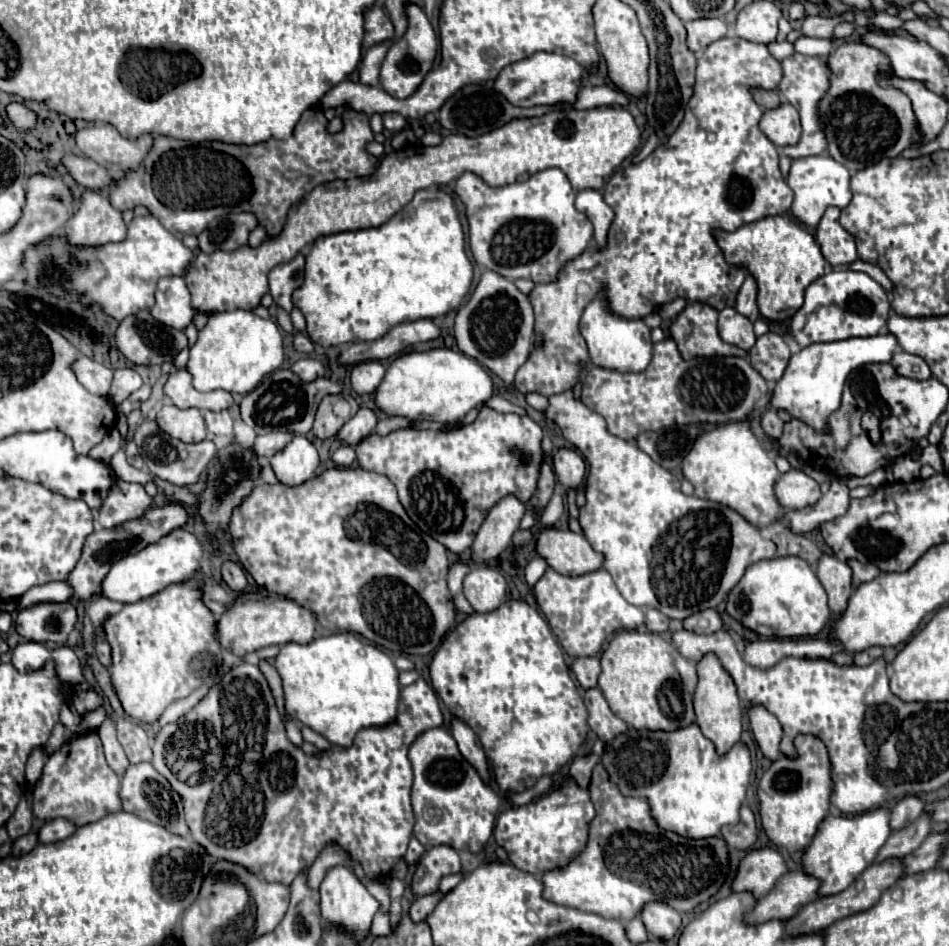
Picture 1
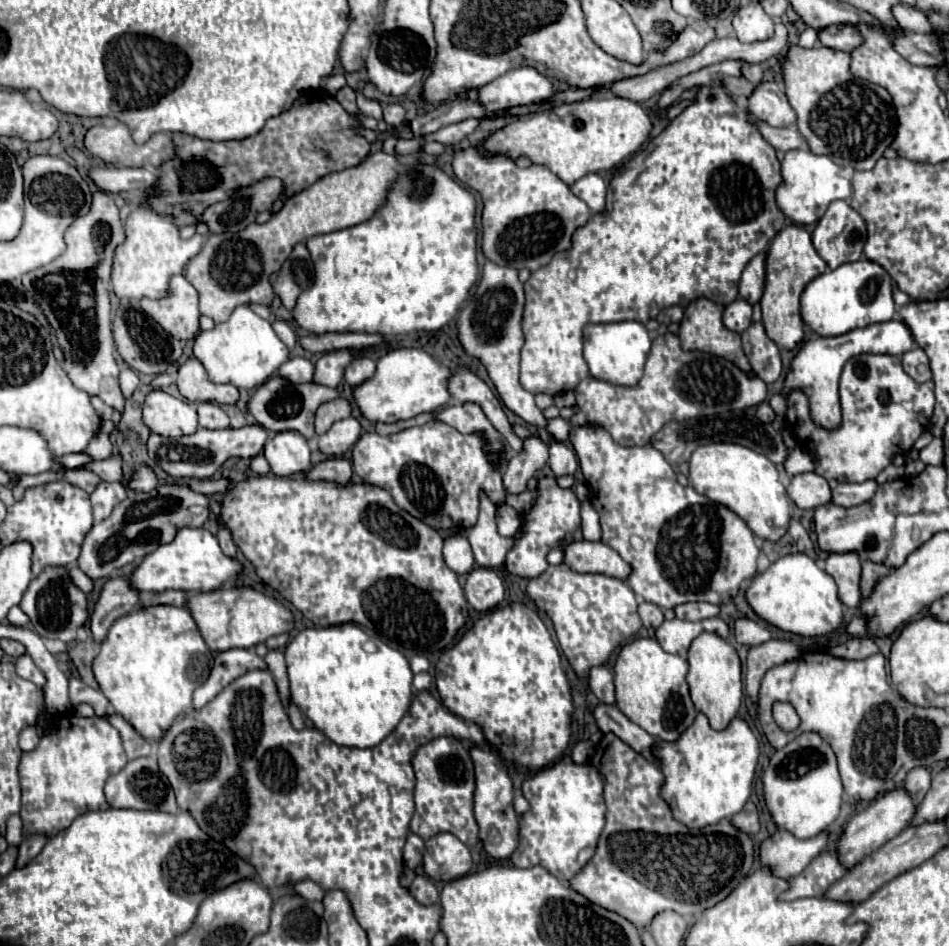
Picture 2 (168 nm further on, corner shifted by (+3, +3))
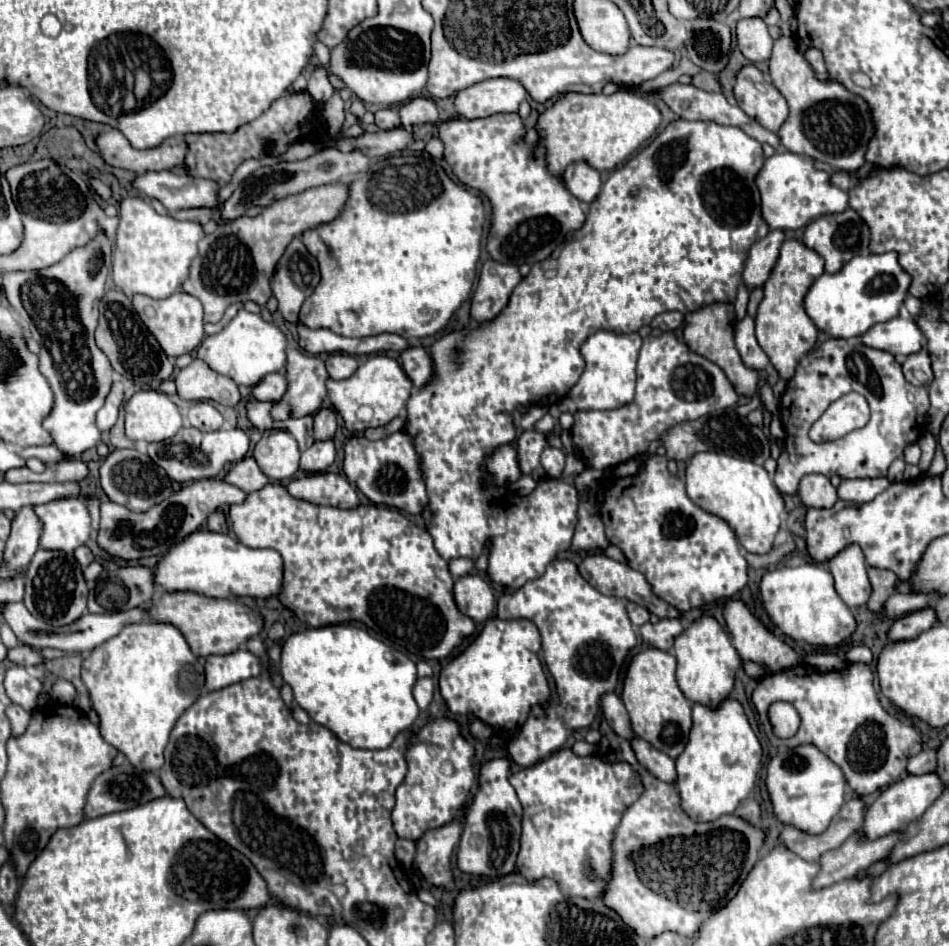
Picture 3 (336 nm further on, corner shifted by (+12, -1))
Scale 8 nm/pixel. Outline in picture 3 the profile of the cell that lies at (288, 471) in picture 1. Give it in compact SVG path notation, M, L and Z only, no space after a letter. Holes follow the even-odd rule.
M274 429L256 443L254 459L270 481L282 481L296 475L300 449L288 431Z

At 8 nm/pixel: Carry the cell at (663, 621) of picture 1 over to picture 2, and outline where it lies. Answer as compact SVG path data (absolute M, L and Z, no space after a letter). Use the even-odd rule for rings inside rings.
M643 601L639 605L639 617L641 617L641 621L643 621L643 625L647 629L649 627L657 629L663 623L663 611L661 611L661 607L653 605L653 603L647 603L647 601Z

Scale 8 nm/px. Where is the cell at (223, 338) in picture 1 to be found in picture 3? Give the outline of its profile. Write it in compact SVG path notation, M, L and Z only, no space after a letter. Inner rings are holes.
M244 309L216 335L210 335L198 347L198 357L210 365L210 369L234 379L238 385L254 387L268 373L282 371L286 365L286 335L274 325L262 319L262 315L248 313Z

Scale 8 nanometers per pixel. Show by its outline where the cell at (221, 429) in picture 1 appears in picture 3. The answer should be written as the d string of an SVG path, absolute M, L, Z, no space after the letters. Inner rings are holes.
M198 401L188 411L188 423L200 431L218 431L218 429L222 429L224 419L212 403Z

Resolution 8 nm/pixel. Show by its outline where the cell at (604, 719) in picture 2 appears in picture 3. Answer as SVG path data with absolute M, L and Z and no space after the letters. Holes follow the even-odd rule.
M636 737L630 741L632 749L638 757L638 763L656 779L662 779L666 783L674 783L676 779L676 767L674 767L674 759L670 759L666 753L656 751L648 741Z

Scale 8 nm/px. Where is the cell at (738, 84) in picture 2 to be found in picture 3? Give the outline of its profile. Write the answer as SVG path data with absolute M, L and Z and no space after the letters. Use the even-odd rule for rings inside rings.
M698 73L692 77L692 85L698 87L698 89L704 89L704 91L720 91L720 79L718 75L712 75L712 73Z

